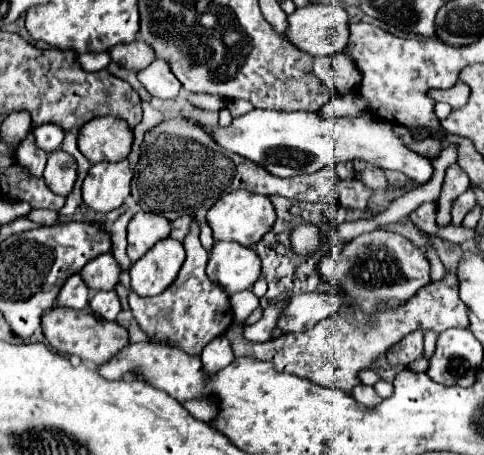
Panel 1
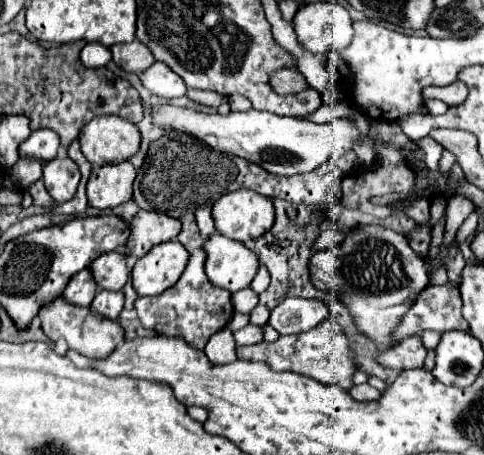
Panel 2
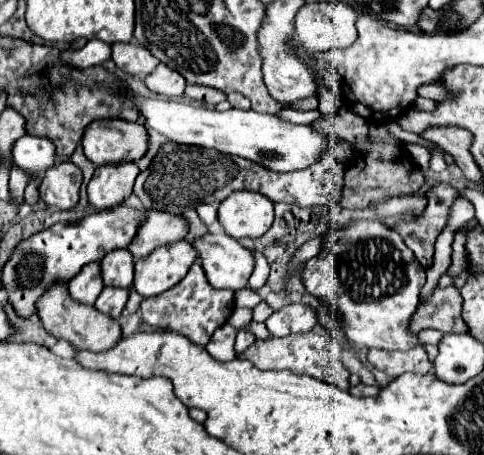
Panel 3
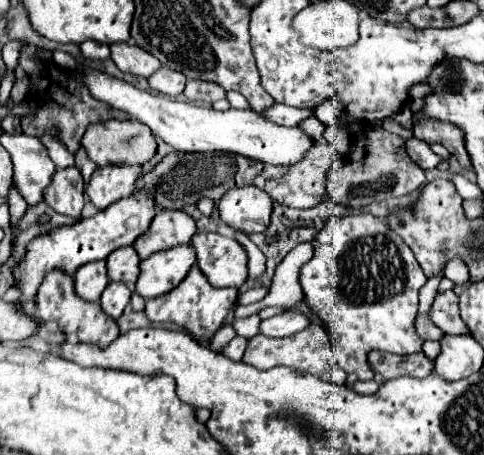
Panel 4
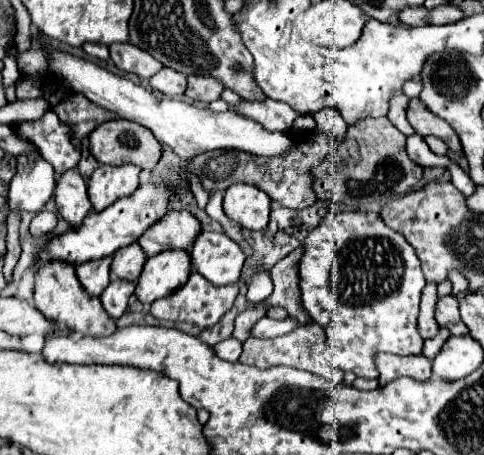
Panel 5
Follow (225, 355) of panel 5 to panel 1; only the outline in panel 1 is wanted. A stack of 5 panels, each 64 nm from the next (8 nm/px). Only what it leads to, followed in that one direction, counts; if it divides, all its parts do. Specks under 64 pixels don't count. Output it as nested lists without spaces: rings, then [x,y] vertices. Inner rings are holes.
[[[280,300],[268,308],[264,308],[262,318],[244,328],[244,338],[250,342],[266,342],[272,338],[272,330],[276,326],[276,320],[280,320],[280,308],[284,308],[284,304],[288,304],[288,300]]]

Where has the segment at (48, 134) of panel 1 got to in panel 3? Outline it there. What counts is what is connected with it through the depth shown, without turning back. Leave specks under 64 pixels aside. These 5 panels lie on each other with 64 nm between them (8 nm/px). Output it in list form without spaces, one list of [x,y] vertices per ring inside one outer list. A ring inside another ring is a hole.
[[[26,134],[20,140],[16,140],[16,144],[12,148],[12,156],[14,156],[16,166],[24,168],[26,172],[30,172],[34,176],[34,180],[26,186],[26,192],[24,192],[24,202],[32,206],[38,202],[36,188],[40,184],[40,176],[46,172],[46,168],[56,164],[56,146],[46,136],[28,136]]]

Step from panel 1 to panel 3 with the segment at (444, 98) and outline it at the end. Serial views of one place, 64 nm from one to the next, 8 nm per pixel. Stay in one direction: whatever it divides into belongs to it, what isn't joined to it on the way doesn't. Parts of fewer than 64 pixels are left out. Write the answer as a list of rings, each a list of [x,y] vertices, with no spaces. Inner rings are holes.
[[[440,82],[436,84],[426,84],[426,86],[420,86],[418,88],[418,96],[424,96],[424,98],[432,98],[432,100],[444,100],[444,98],[450,98],[450,90],[446,90]]]

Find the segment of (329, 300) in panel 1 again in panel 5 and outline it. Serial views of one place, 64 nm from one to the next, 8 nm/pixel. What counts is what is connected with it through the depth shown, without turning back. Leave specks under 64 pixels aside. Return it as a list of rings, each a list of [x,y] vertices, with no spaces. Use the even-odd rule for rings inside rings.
[[[262,318],[258,320],[258,324],[252,328],[252,336],[258,338],[274,338],[274,336],[284,336],[292,330],[296,330],[300,326],[300,322],[296,318],[284,318],[284,320],[272,320],[272,318]]]

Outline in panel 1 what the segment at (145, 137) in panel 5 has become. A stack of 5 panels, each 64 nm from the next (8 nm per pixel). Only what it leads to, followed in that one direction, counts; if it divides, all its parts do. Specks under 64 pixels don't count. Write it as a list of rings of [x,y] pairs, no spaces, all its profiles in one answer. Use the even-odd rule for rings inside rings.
[[[98,116],[78,132],[78,148],[92,162],[120,162],[130,154],[132,130],[120,118]]]

